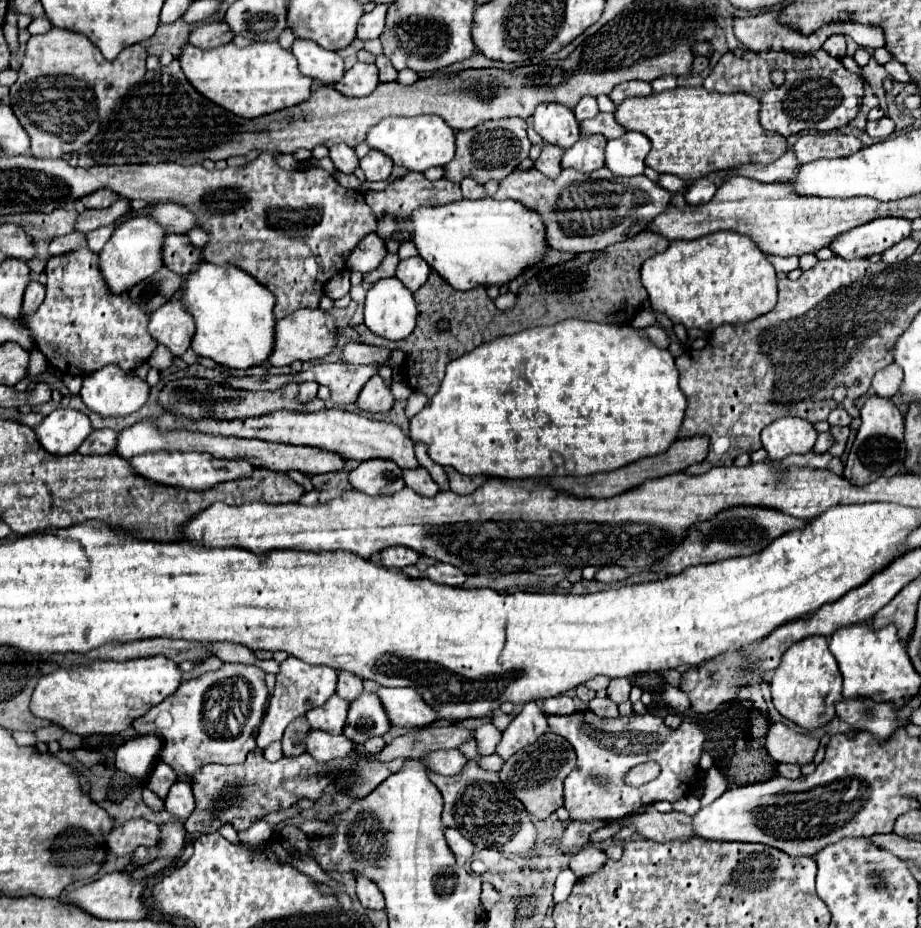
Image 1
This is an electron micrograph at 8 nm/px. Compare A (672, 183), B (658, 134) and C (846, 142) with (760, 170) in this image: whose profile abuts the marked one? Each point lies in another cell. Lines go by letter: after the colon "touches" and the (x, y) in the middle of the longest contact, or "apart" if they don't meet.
A: apart
B: touches (758, 162)
C: touches (795, 156)

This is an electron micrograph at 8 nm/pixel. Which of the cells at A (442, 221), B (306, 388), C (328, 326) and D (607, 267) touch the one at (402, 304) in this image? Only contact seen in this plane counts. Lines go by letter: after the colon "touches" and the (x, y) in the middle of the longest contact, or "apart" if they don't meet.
A: apart
B: apart
C: apart
D: touches (400, 339)

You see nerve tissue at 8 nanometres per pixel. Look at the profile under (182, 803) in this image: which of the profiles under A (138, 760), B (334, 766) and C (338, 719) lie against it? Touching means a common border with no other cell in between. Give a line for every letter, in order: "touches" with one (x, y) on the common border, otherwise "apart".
A: apart
B: touches (194, 802)
C: apart

